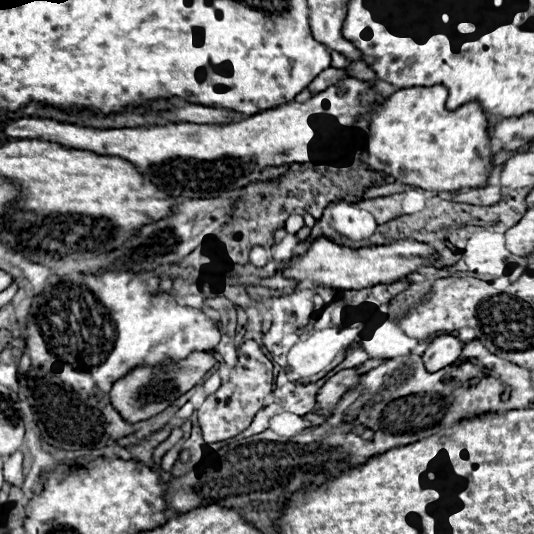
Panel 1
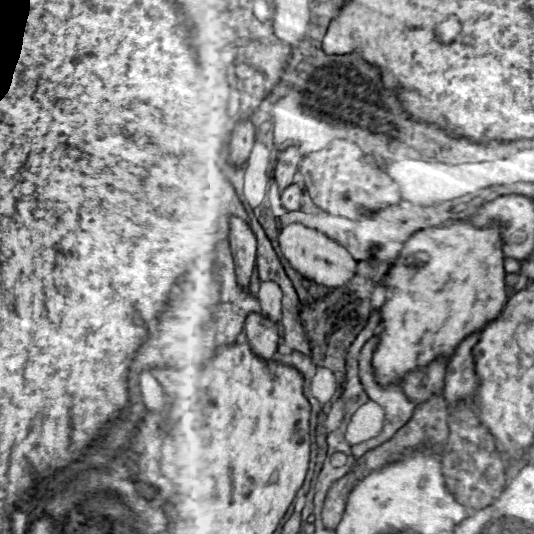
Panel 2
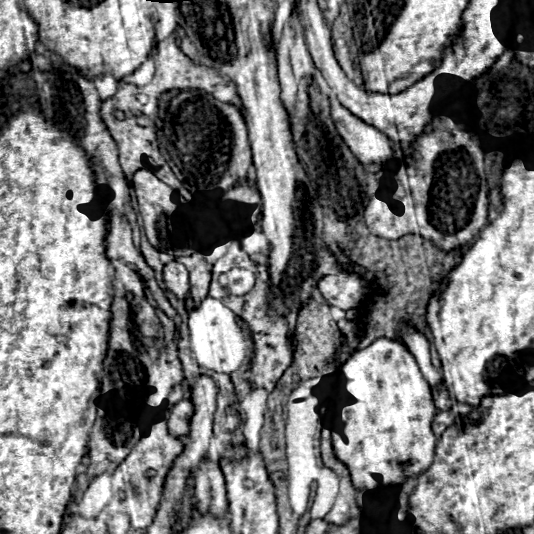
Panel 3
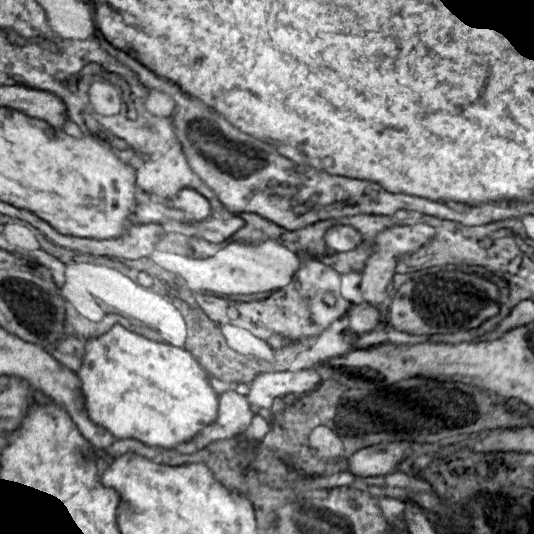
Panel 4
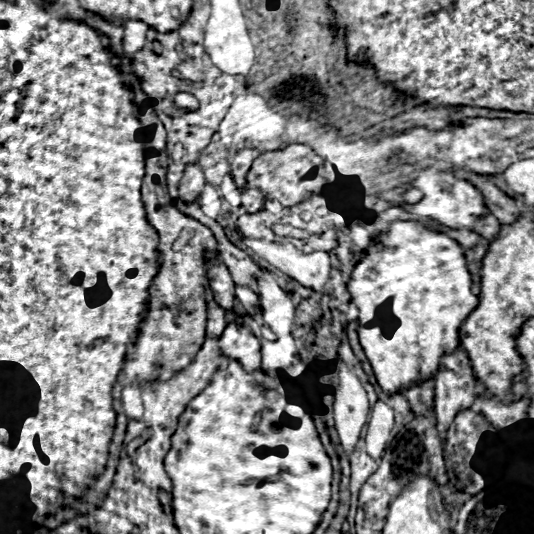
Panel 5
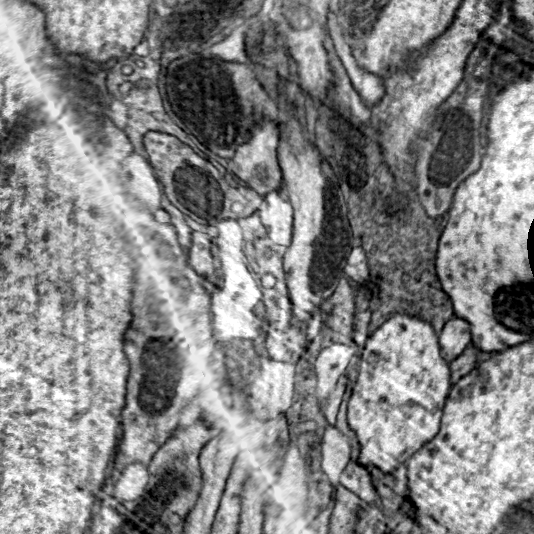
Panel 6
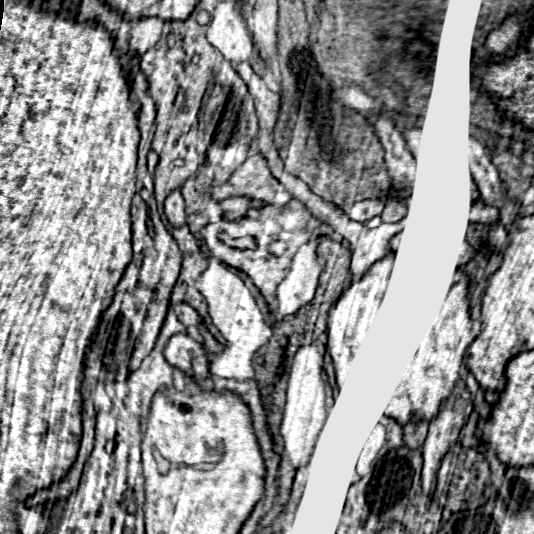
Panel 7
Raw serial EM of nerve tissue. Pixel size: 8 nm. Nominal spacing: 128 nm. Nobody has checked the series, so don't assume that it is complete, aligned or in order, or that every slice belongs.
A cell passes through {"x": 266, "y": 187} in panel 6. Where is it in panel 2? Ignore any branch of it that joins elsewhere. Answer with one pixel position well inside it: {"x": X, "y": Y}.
{"x": 292, "y": 196}

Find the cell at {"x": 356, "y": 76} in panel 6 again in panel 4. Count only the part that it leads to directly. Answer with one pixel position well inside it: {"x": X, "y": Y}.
{"x": 379, "y": 460}

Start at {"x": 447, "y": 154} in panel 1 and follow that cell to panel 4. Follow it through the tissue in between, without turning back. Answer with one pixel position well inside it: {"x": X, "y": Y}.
{"x": 163, "y": 396}

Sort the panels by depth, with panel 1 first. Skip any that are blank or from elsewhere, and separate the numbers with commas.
1, 6, 3, 4, 7, 5, 2

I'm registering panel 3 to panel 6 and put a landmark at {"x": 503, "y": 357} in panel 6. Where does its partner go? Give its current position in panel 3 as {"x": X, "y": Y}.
{"x": 492, "y": 408}

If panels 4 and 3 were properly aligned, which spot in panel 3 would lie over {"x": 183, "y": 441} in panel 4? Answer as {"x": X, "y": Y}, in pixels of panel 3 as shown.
{"x": 415, "y": 347}

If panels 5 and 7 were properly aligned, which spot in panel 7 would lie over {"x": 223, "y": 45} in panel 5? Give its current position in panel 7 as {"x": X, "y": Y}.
{"x": 228, "y": 37}

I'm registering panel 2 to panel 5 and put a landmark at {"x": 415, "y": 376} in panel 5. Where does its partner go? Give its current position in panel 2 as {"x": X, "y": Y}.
{"x": 421, "y": 388}

